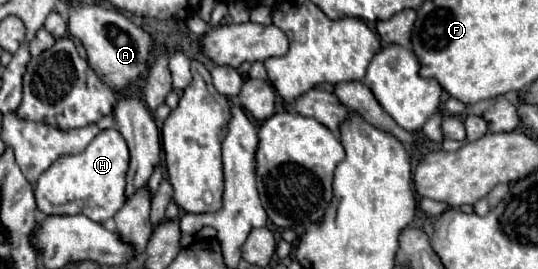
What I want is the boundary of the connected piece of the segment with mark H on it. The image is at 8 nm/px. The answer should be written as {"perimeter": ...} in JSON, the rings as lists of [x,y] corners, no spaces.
{"perimeter":[[[118,129],[100,131],[82,153],[62,155],[38,179],[34,195],[36,205],[46,215],[76,215],[82,213],[98,223],[116,215],[124,205],[126,171],[128,171],[128,145]]]}

